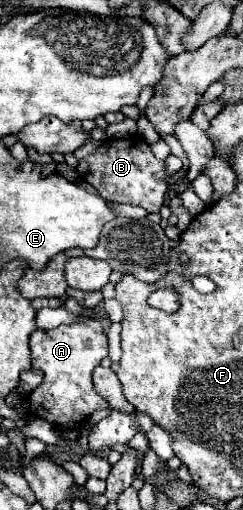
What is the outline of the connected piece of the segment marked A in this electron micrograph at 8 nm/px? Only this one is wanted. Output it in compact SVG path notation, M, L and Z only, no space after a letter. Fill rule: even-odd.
M81 316L73 324L61 324L53 330L35 330L31 334L33 368L45 372L45 380L29 396L29 412L49 420L55 426L83 422L95 410L107 410L105 400L93 388L93 370L107 356L107 336L99 320Z

